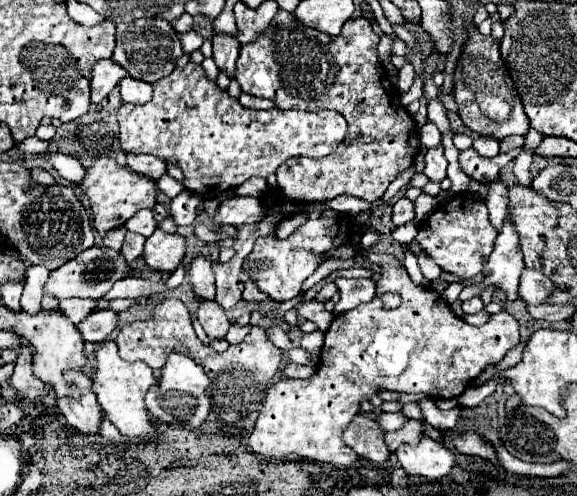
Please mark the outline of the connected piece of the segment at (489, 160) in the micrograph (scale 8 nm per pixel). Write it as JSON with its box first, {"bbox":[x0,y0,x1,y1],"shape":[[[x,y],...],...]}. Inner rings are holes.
{"bbox":[460,147,522,183],"shape":[[[472,147],[466,151],[460,151],[460,165],[464,169],[466,175],[470,175],[472,179],[480,181],[480,183],[490,183],[498,177],[498,171],[510,163],[518,153],[522,151],[522,147],[506,153],[506,155],[496,155],[496,157],[482,157],[478,155]]]}

